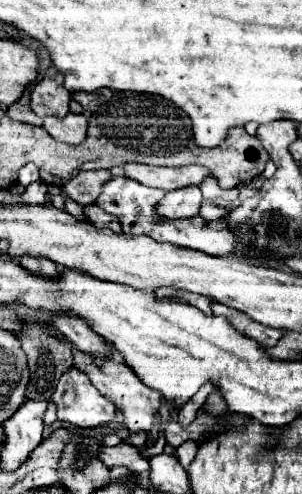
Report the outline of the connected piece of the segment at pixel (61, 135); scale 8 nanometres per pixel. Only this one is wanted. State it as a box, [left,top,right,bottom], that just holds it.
[44,113,86,145]

